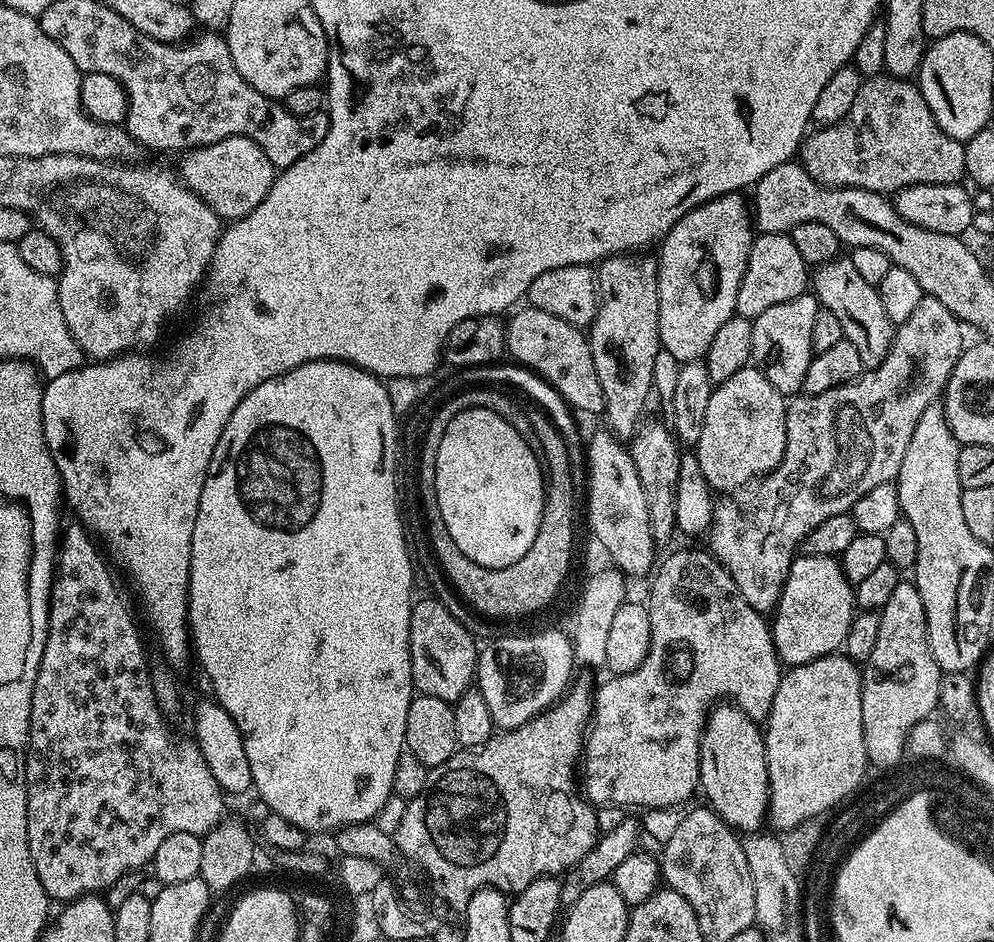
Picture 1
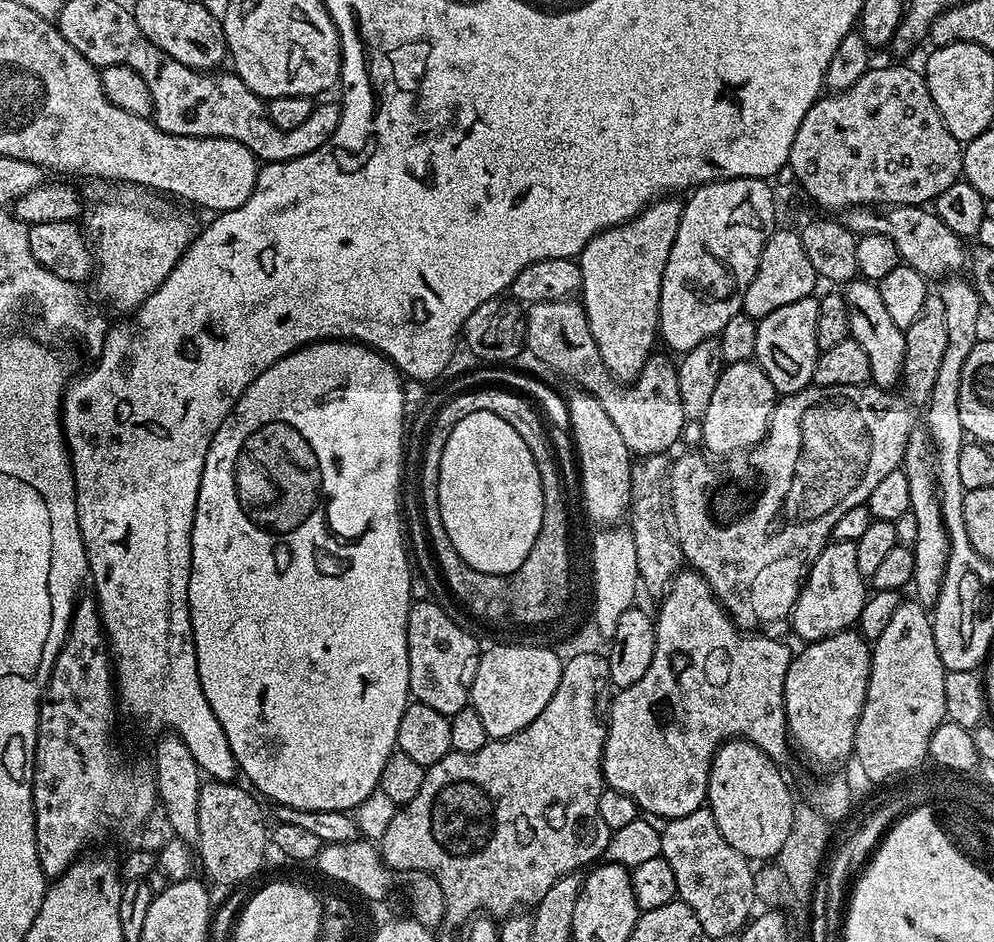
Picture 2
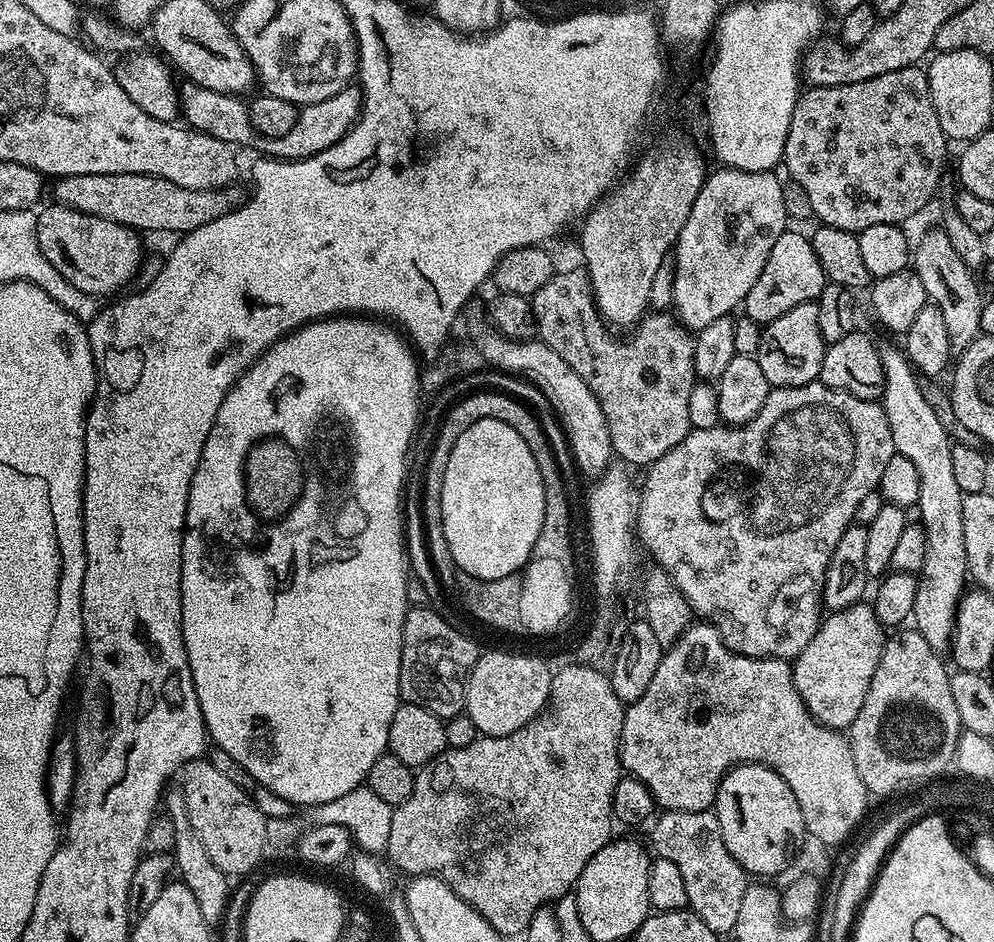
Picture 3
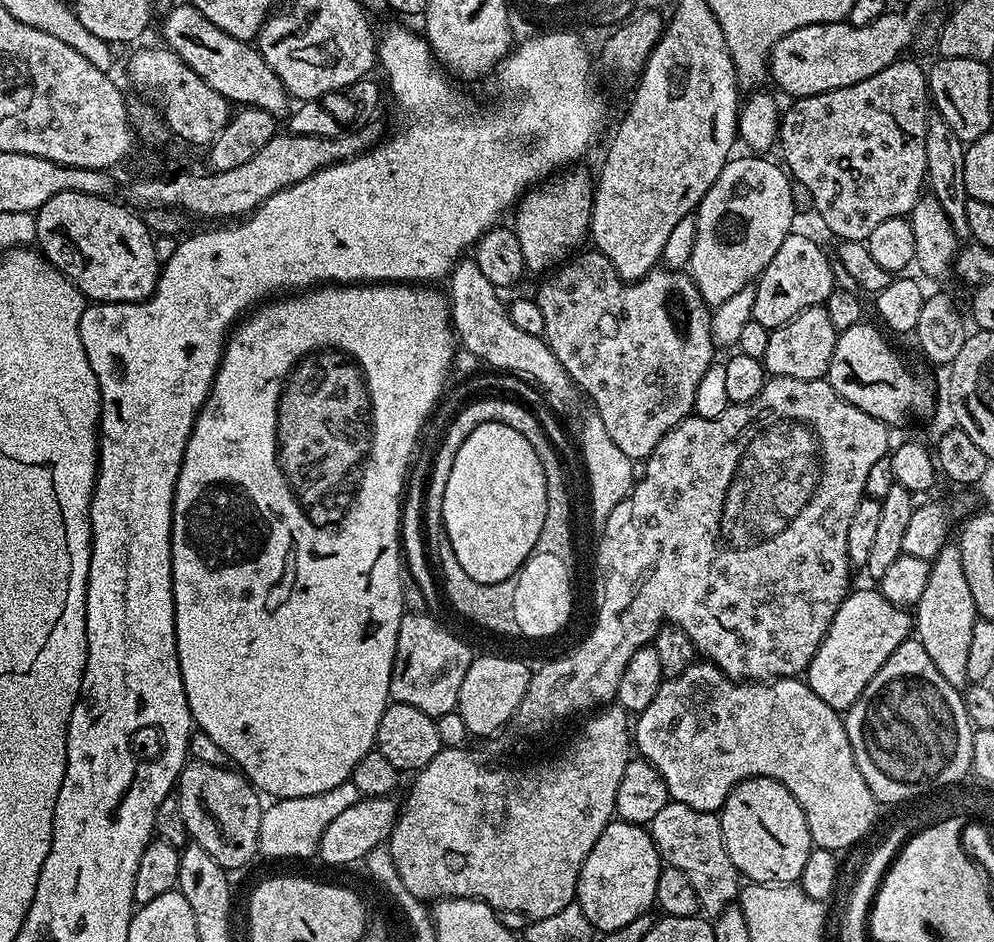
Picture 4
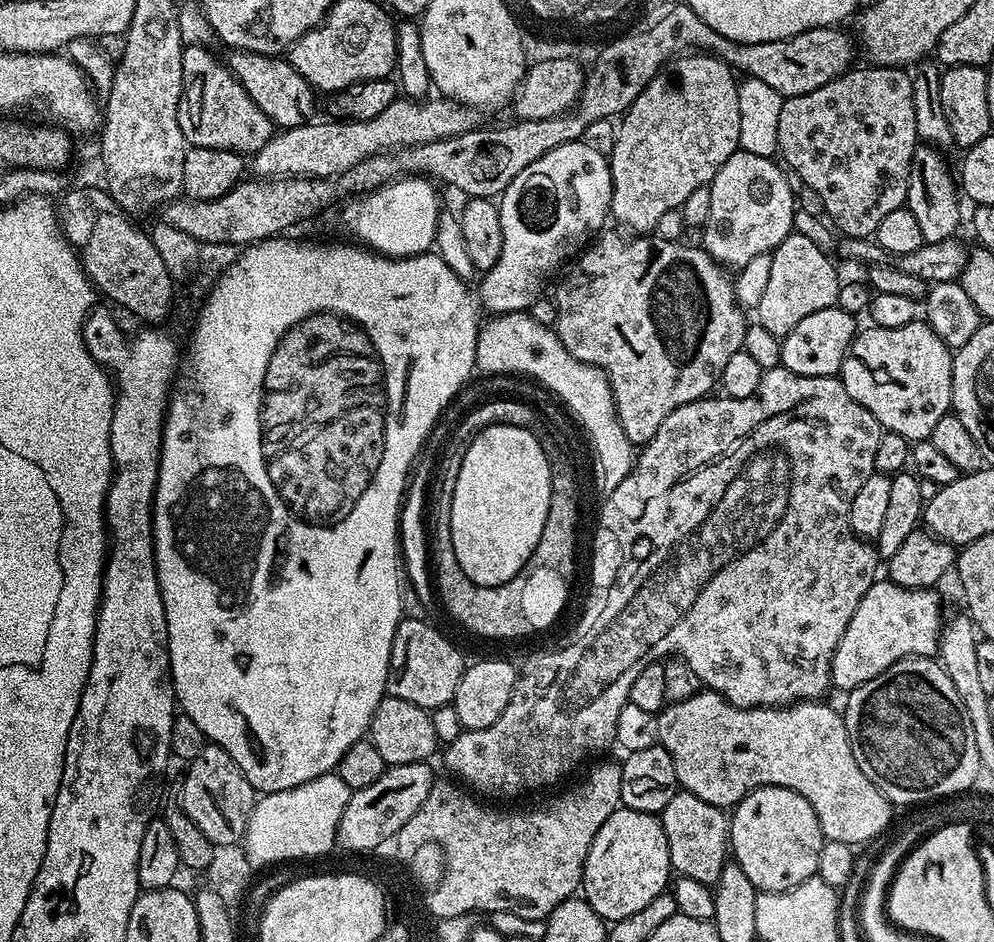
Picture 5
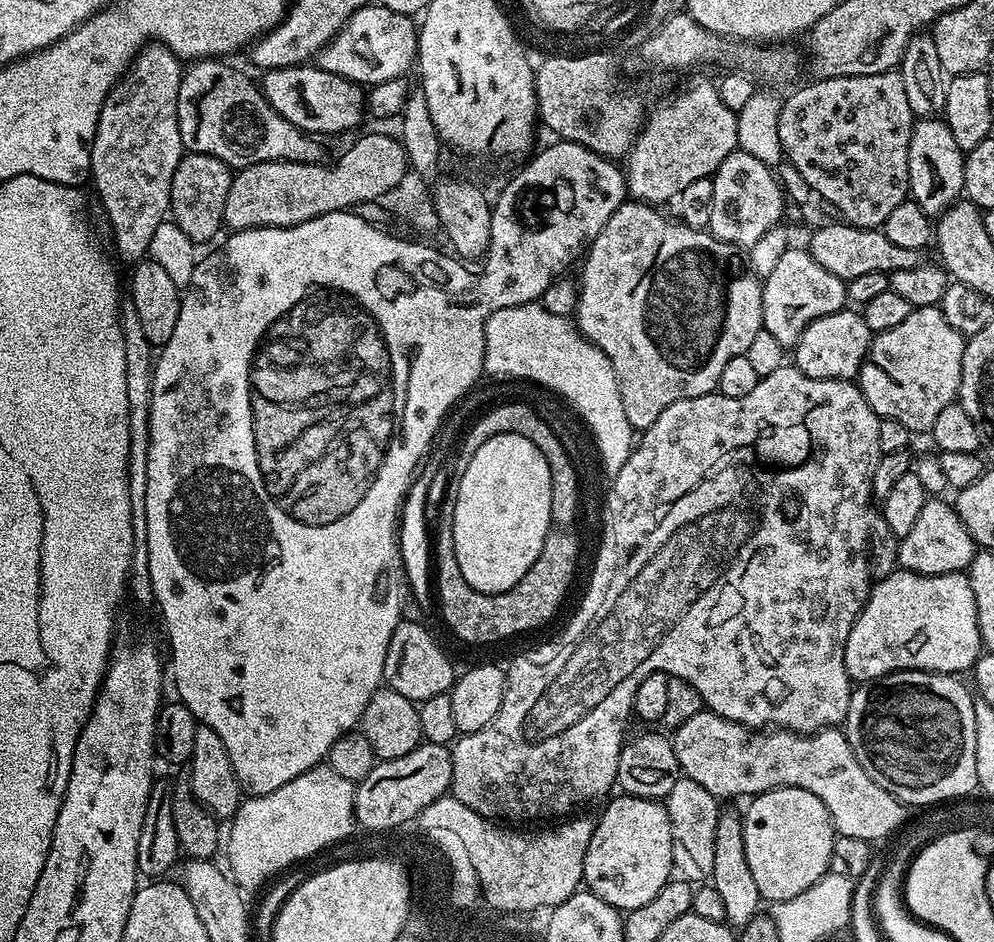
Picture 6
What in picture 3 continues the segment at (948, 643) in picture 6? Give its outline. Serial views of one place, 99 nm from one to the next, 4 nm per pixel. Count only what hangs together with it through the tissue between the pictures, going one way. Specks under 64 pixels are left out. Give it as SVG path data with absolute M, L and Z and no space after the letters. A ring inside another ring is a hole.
M868 602L828 612L821 619L820 629L806 650L791 661L794 686L815 720L828 728L851 729L862 702L866 702L866 690L880 664L885 639L886 629Z

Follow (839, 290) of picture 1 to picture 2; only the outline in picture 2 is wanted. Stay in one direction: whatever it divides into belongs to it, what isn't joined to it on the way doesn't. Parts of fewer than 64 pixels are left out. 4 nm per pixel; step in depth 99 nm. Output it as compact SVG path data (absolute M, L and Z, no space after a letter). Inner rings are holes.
M863 278L850 280L842 295L846 302L846 310L850 314L848 334L850 339L858 342L858 346L862 346L862 351L866 353L871 383L885 390L895 389L901 383L904 363L908 357L905 329L894 326L894 321L890 319L890 313L882 302L879 287L873 281Z

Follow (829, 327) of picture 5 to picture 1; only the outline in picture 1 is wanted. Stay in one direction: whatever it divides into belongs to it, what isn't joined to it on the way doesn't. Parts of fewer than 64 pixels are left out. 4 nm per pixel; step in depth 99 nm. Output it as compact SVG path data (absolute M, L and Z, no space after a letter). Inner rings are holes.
M805 294L790 298L790 302L781 302L779 306L770 306L766 314L752 321L754 342L752 360L760 373L774 386L774 390L785 394L796 394L804 387L806 370L814 355L810 346L810 337L814 326L814 314L818 314L820 301L815 295Z

